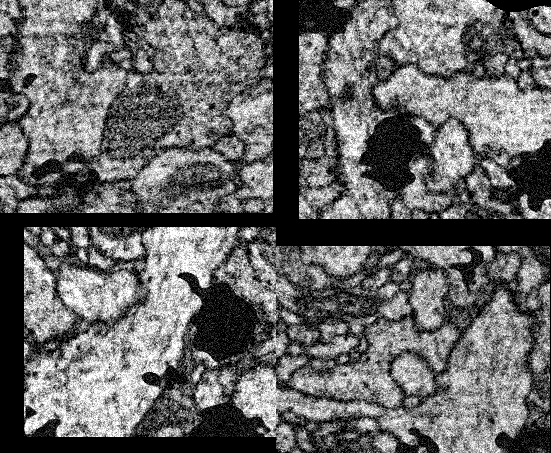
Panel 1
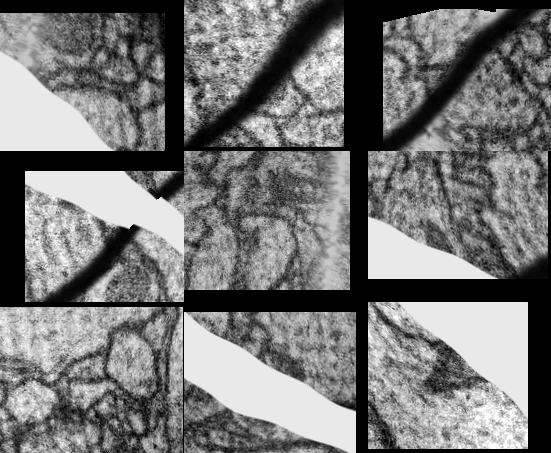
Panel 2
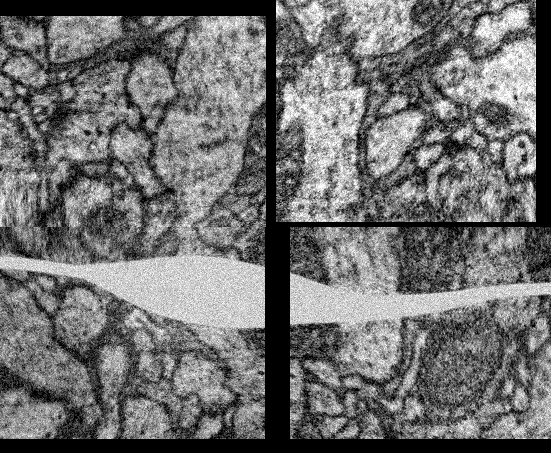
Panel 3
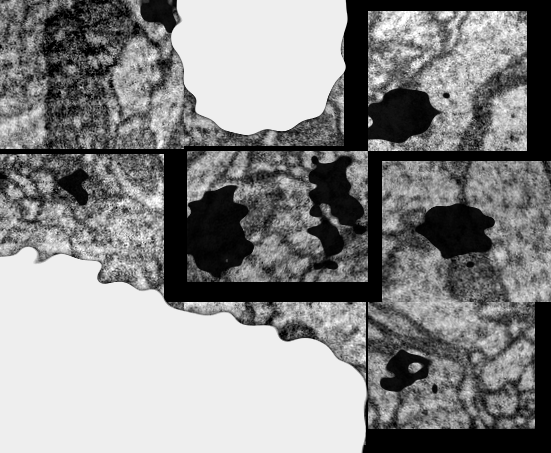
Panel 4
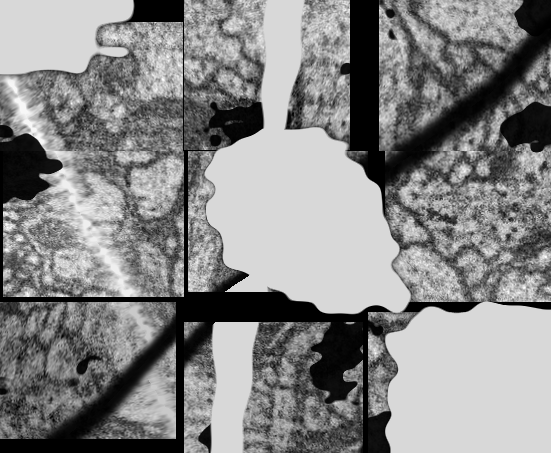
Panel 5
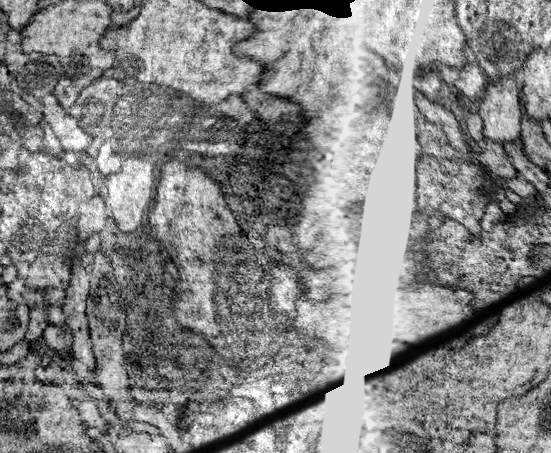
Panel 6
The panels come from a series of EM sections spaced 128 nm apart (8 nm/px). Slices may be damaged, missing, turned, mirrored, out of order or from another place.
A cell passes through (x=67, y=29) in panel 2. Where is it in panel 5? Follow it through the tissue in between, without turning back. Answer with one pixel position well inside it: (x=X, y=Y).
(x=403, y=228)

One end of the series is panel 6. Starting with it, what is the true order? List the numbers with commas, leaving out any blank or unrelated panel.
6, 5, 4, 3, 2, 1

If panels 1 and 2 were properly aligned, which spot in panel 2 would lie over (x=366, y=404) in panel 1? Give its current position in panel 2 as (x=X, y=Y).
(x=477, y=120)

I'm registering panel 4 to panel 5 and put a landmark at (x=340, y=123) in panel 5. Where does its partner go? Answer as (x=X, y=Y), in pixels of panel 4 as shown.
(x=549, y=281)

